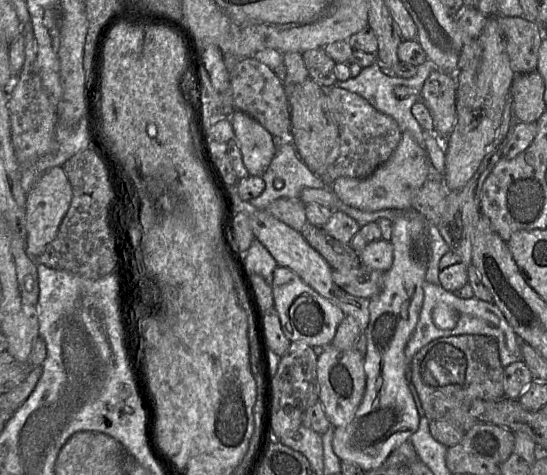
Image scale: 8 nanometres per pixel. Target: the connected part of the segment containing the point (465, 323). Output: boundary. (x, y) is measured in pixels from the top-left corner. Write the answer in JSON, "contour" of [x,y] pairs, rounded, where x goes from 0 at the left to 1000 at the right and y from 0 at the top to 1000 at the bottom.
{"contour":[[[781,592],[773,598],[773,611],[775,634],[766,676],[740,733],[740,794],[768,880],[773,878],[777,869],[762,821],[753,806],[750,766],[761,743],[792,716],[808,709],[854,703],[896,707],[903,709],[910,720],[914,760],[921,775],[940,762],[956,760],[952,714],[931,684],[921,661],[903,638],[887,636],[870,625],[845,629],[835,625],[830,615],[814,611],[804,598],[790,598]]]}

